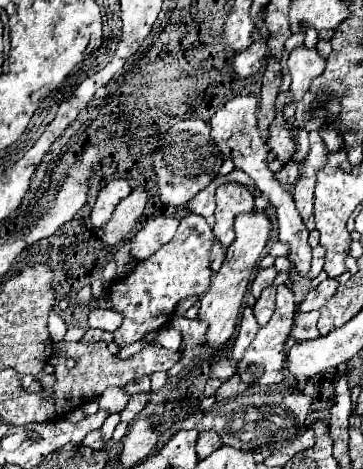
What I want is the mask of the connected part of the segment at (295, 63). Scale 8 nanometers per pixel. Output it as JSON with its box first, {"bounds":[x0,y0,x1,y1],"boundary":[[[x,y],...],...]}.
{"bounds":[284,47,324,119],"boundary":[[[298,47],[288,57],[288,71],[292,77],[288,93],[292,95],[292,103],[284,107],[284,119],[290,119],[296,112],[296,101],[300,101],[310,87],[310,81],[324,71],[324,59],[316,49]]]}

